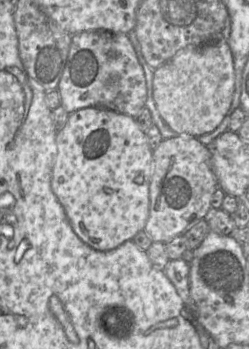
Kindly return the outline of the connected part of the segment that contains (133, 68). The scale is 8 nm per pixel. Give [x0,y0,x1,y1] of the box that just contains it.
[57,30,147,118]

